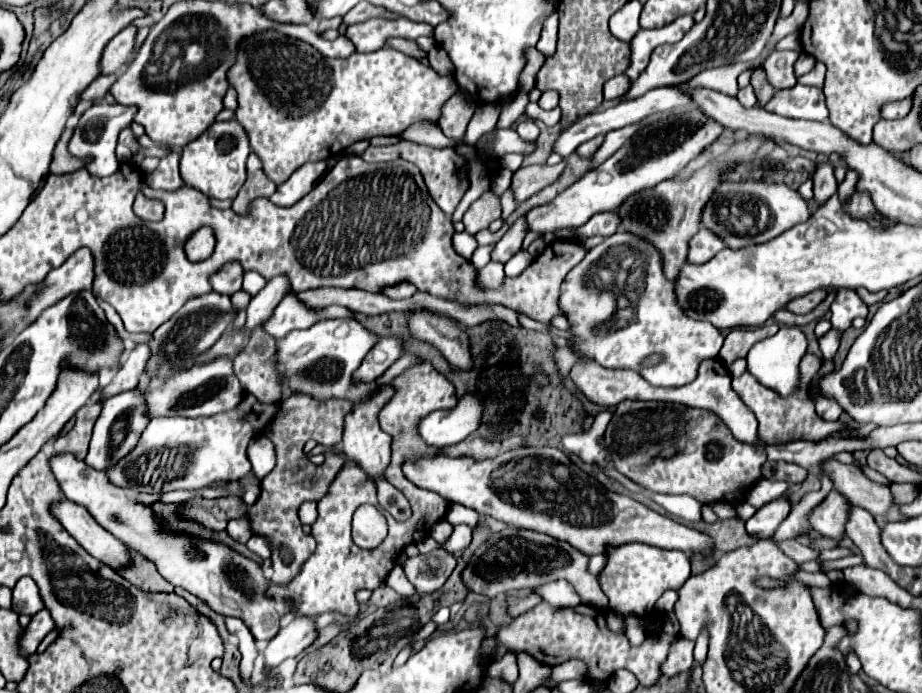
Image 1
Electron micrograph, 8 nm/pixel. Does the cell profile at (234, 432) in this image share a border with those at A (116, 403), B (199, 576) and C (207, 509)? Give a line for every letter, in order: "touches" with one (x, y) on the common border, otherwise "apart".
A: touches (132, 447)
B: touches (114, 483)
C: touches (272, 419)

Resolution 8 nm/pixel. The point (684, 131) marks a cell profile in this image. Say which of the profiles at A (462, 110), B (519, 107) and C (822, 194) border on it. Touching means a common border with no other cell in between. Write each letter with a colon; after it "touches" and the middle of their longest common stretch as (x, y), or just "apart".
A: apart
B: apart
C: apart

